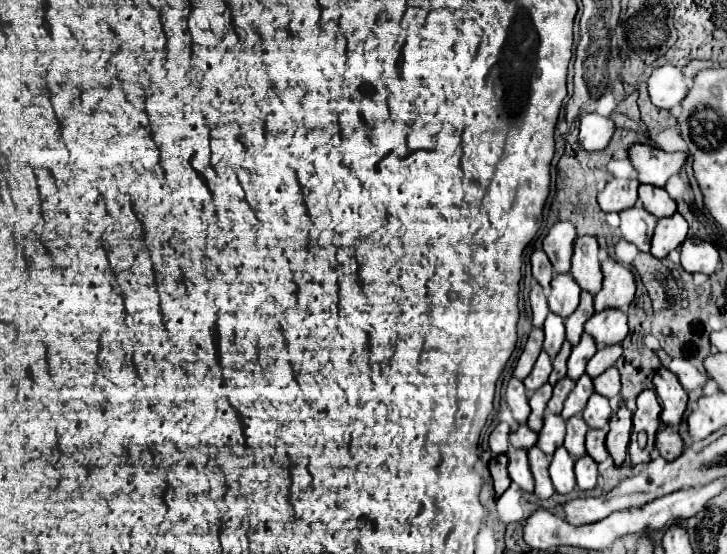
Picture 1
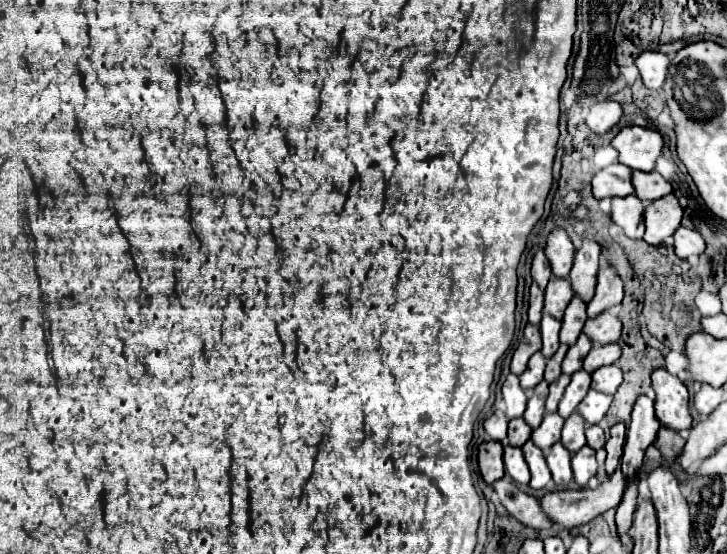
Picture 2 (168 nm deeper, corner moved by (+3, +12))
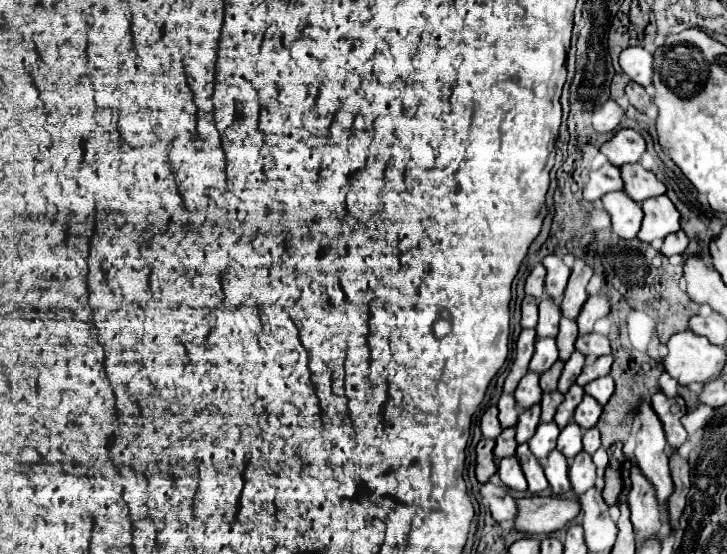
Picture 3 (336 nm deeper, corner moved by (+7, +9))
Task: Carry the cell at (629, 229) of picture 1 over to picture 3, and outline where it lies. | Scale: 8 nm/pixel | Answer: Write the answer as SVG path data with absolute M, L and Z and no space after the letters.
M614 191L602 197L606 211L612 217L612 231L622 239L634 239L642 223L642 207L628 199L624 191Z

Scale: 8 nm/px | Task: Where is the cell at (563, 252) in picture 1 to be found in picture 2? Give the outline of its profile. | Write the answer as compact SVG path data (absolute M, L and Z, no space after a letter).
M556 228L550 232L548 242L546 242L546 256L550 260L554 276L566 278L570 268L572 268L572 258L574 258L574 244L570 236L566 234L564 228Z

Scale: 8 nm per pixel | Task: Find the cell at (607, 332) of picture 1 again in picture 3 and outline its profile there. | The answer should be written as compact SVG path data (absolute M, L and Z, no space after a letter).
M590 333L576 339L576 351L584 353L584 357L602 357L610 353L610 341L606 335Z

